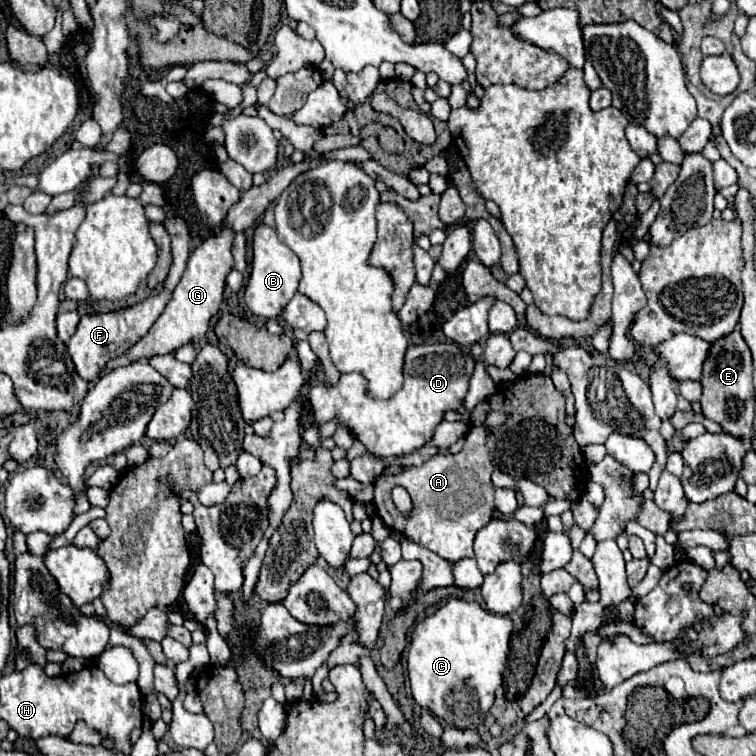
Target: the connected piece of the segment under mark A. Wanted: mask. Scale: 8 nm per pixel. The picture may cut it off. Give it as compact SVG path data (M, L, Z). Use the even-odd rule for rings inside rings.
M471 427L465 435L463 449L455 455L437 455L421 467L411 467L399 475L381 475L375 481L375 509L383 523L409 537L417 545L437 553L439 557L455 563L465 557L473 557L475 533L489 523L495 503L493 503L493 483L491 483L493 463L489 459L489 449L485 443L485 427ZM401 485L409 491L413 499L411 517L403 517L393 501L391 489Z

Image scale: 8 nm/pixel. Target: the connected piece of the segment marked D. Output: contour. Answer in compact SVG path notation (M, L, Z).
M411 345L403 363L405 383L393 397L385 401L369 397L361 373L343 373L335 385L327 379L311 385L307 399L313 407L317 427L327 421L337 421L339 427L345 425L373 455L409 455L433 437L435 427L443 421L447 411L455 411L463 403L471 373L473 357L459 345Z

